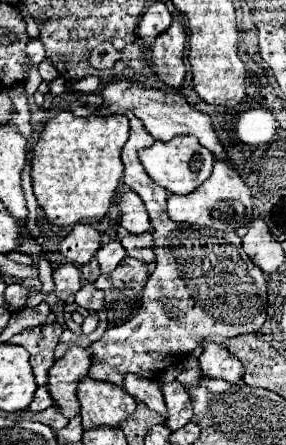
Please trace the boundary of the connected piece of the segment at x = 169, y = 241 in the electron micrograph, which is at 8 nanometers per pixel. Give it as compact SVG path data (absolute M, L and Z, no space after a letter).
M130 116L130 138L122 148L122 162L124 162L124 184L132 190L140 190L140 198L148 208L152 226L154 226L154 252L156 252L156 268L146 282L144 290L144 308L128 322L120 326L108 328L98 342L94 342L90 350L90 378L106 380L112 384L124 382L124 374L132 372L136 376L152 378L160 370L166 370L174 360L182 360L188 356L190 350L200 346L204 340L212 340L216 344L224 344L228 338L258 332L266 320L266 276L262 270L250 260L250 256L242 250L242 240L236 232L216 232L210 228L190 226L172 222L166 214L166 192L160 188L144 170L142 162L138 160L138 152L152 144L154 138L146 132L136 116Z

